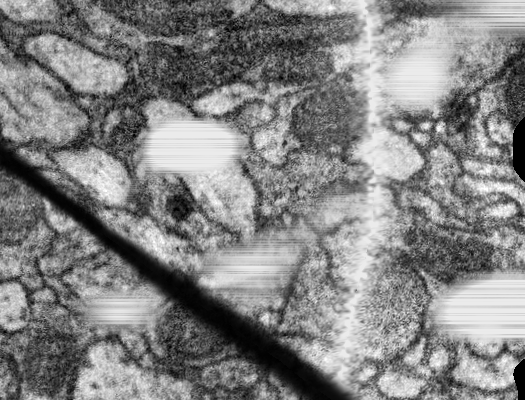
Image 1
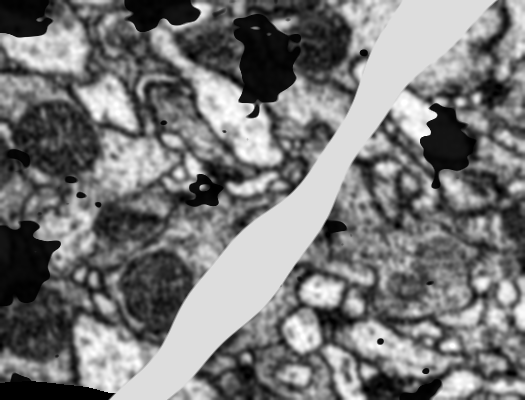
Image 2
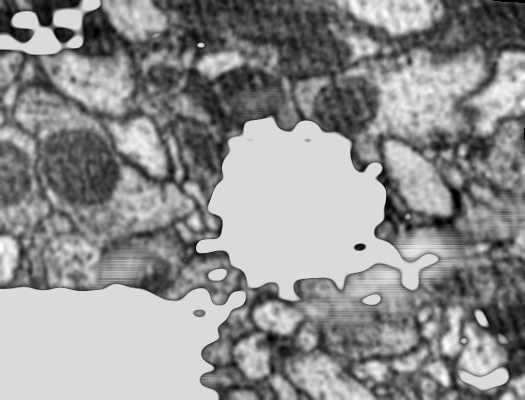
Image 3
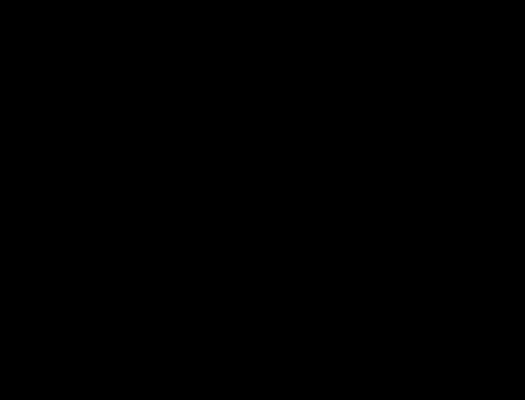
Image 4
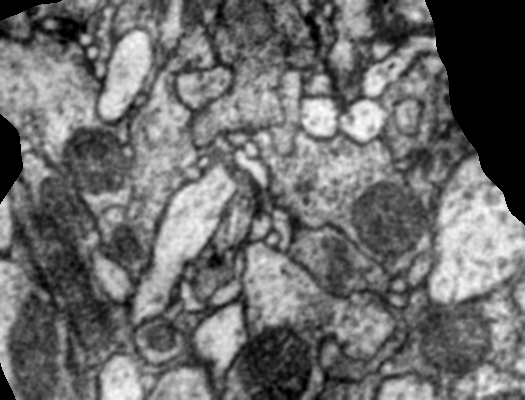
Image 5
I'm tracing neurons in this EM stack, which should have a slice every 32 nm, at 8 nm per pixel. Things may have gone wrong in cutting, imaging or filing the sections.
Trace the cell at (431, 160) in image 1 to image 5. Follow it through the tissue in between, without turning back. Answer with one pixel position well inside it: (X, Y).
(141, 8)

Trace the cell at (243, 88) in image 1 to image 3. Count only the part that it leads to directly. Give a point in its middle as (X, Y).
(216, 65)

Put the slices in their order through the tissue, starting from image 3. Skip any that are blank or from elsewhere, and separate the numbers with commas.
3, 2, 5, 1

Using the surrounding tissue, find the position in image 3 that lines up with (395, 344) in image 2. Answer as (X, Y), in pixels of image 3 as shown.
(339, 381)

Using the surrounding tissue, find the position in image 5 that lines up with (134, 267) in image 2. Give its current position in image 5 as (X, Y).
(376, 247)

